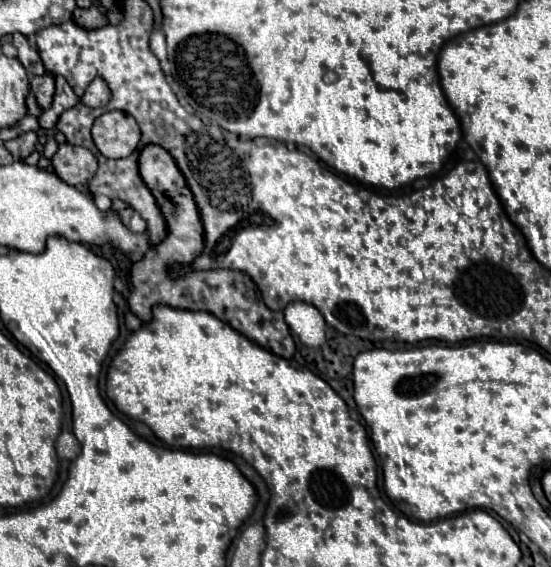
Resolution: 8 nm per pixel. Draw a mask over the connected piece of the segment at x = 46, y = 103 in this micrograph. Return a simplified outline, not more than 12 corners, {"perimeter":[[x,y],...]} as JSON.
{"perimeter":[[50,74],[34,76],[32,92],[46,110],[54,96],[54,78]]}

